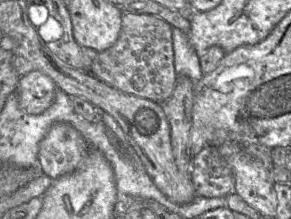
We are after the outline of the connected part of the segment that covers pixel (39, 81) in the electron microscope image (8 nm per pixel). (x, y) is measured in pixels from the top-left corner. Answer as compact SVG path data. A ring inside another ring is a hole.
M33 70L19 78L16 94L20 107L31 115L45 112L54 102L57 85L48 75Z

